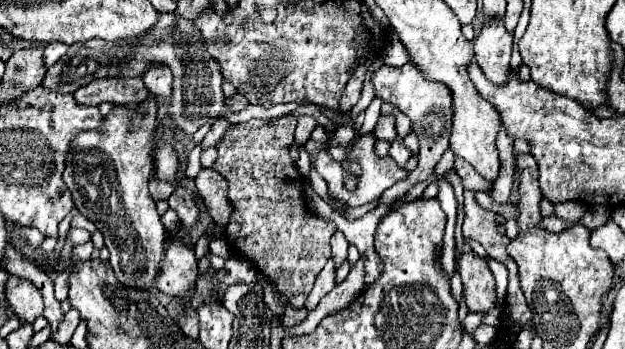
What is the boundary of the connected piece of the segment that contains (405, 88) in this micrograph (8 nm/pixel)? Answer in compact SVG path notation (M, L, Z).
M406 63L404 67L388 67L382 65L378 71L372 73L372 85L374 85L374 93L376 97L380 97L384 103L392 103L394 107L398 107L404 115L410 117L412 121L412 131L420 141L420 153L418 153L418 167L410 173L410 179L404 179L402 183L396 183L394 187L386 189L380 197L380 203L390 203L402 195L406 195L416 183L426 181L436 163L440 161L442 153L448 149L448 137L450 137L450 91L446 91L446 87L442 87L440 83L430 83L428 79L422 79L422 73Z

